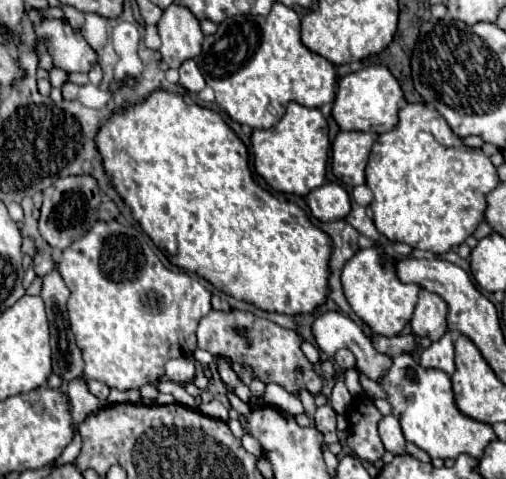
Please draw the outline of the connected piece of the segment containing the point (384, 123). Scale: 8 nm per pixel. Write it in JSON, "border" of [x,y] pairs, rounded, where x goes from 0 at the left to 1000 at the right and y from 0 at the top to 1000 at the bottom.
{"border":[[[757,136],[721,140],[670,169],[666,203],[658,215],[658,248],[678,273],[733,273],[765,278],[789,257],[789,215],[796,211],[796,186],[773,148]]]}

